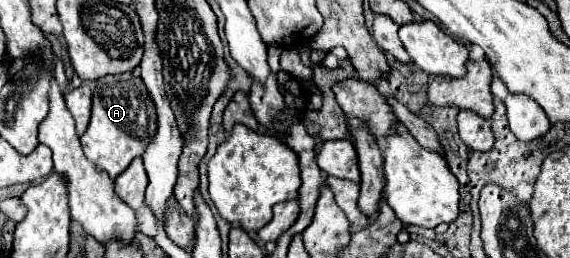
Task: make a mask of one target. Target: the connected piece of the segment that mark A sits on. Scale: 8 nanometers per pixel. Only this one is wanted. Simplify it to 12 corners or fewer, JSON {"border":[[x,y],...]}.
{"border":[[140,71],[98,79],[84,155],[116,179],[156,135]]}

